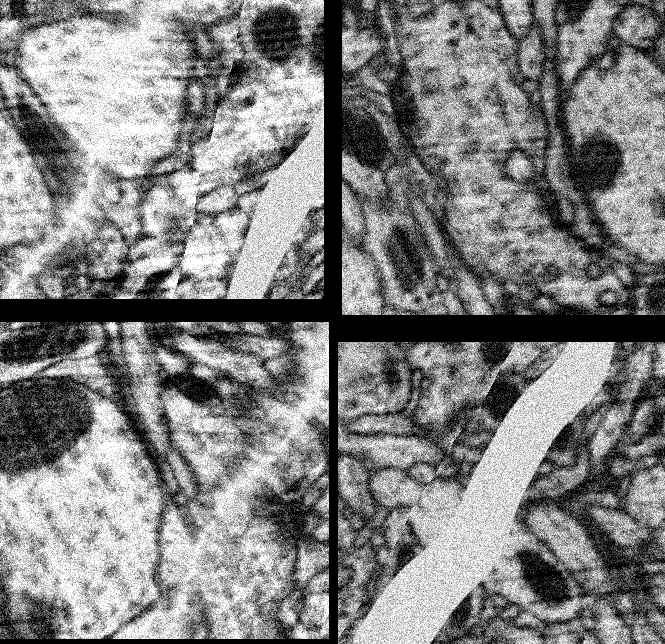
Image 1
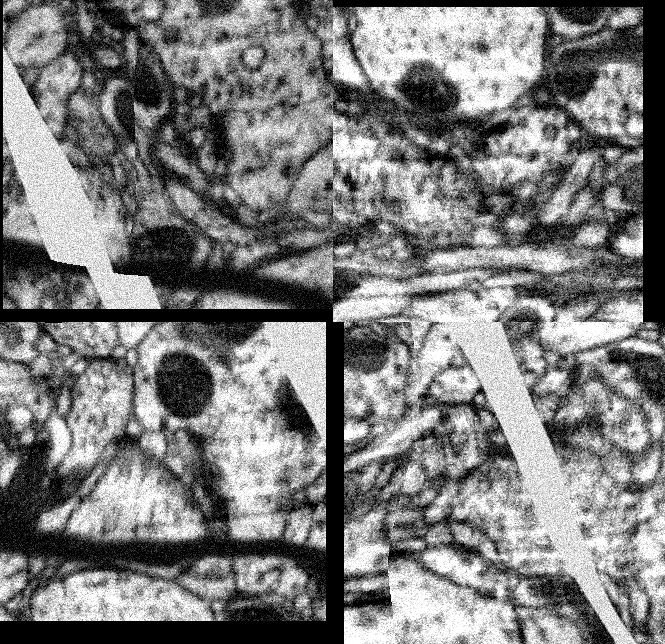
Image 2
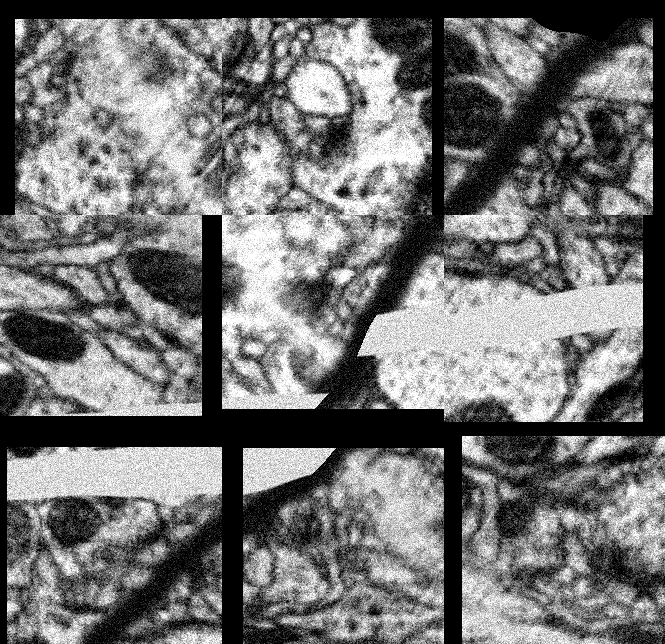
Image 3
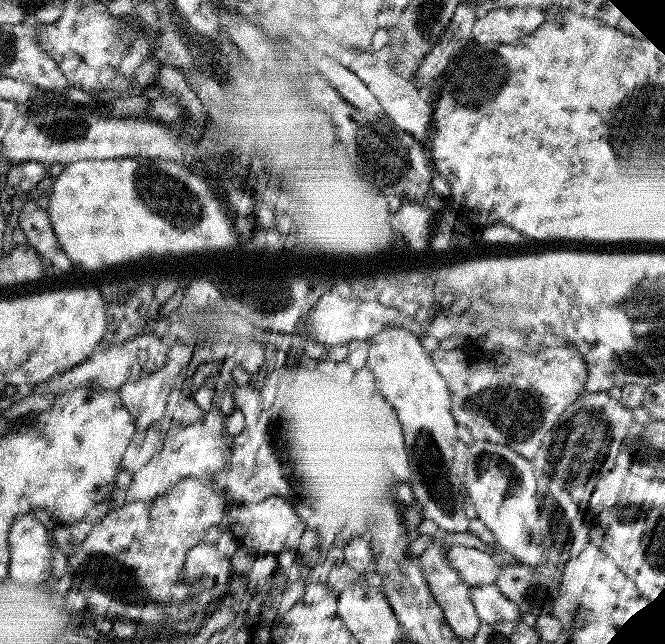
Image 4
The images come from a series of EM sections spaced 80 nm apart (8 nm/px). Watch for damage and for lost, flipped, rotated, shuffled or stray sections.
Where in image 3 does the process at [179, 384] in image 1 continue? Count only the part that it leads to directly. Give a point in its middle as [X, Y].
[295, 579]

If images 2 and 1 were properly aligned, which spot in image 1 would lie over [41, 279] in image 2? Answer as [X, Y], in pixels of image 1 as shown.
[453, 368]

